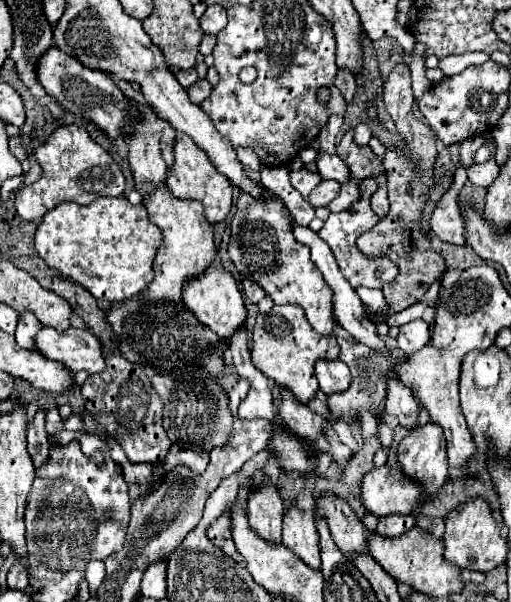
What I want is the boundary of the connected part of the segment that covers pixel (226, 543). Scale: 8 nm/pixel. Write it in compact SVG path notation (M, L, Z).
M225 511L209 529L207 529L207 537L213 541L215 547L219 547L225 555L229 555L231 559L243 563L241 555L235 551L235 543L231 539L231 521L229 521L229 511Z

